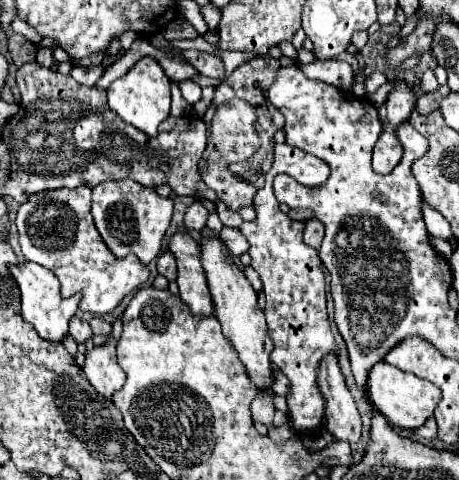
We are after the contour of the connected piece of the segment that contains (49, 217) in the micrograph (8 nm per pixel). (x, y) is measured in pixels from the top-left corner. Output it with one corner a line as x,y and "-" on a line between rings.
77,186
75,190
59,188
59,190
47,190
47,192
37,192
31,194
27,202
21,204
17,212
17,230
19,230
19,240
21,240
21,252
29,262
37,262
49,270
55,272
55,276
61,282
61,298
69,298
77,292
83,294
79,302
79,310
91,312
95,316
109,314
117,308
117,304
131,294
135,288
147,282
149,270
139,262
135,256
127,258
115,258
103,238
99,236
93,218
91,218
91,188
89,186

